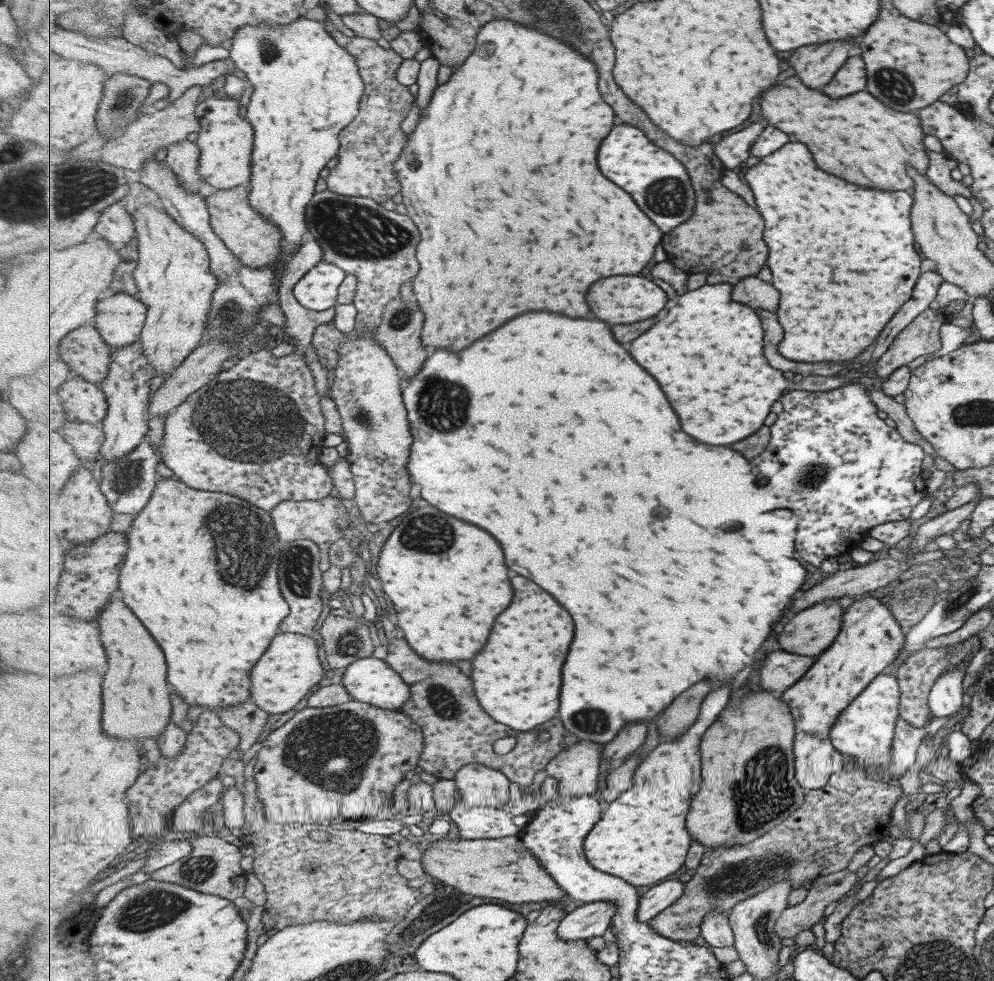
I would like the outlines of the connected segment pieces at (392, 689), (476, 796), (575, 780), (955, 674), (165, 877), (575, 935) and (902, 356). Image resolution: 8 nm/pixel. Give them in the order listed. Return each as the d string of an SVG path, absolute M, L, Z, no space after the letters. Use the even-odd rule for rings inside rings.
M372 656L347 666L342 684L354 700L387 710L401 710L411 698L411 686L394 667Z
M473 763L463 766L455 776L455 781L465 798L473 800L479 806L502 808L511 798L510 778L504 772L485 764Z
M575 742L561 750L547 765L546 774L558 780L560 796L585 796L599 790L599 774L605 745L599 742Z
M973 652L965 656L959 666L951 666L949 670L943 670L941 676L937 676L935 684L927 692L927 705L931 709L931 715L937 718L945 718L945 716L951 718L953 714L957 714L957 710L963 708L961 680L967 665L975 654L976 652Z
M209 833L197 838L195 841L191 841L191 844L193 844L194 849L189 856L177 860L171 866L157 870L151 874L151 879L157 880L158 882L179 884L197 892L217 895L232 901L243 897L247 884L247 872L241 866L241 860L243 860L241 848L235 846L235 844L225 842L222 838L222 833ZM235 884L237 884L237 888Z
M593 902L579 905L561 921L558 932L561 941L571 943L593 936L603 936L614 924L617 904Z
M927 307L898 333L885 353L876 361L875 374L885 378L893 370L908 366L919 356L940 350L939 328L945 321L939 319L935 309Z

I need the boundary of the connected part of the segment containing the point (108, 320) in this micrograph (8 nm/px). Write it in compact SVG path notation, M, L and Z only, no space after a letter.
M127 292L109 293L102 297L97 304L97 315L95 317L96 328L108 346L113 349L123 349L140 341L142 331L146 326L148 315L147 304L141 300L135 300Z

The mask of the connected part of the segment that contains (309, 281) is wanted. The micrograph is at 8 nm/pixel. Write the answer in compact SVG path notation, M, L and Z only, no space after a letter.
M323 260L296 284L295 297L305 308L319 312L329 310L339 303L339 289L347 275L340 266Z

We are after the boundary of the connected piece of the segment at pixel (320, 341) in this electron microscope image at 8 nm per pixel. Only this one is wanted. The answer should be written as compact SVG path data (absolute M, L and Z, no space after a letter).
M335 320L321 324L314 333L313 345L320 364L327 369L335 368L342 360L339 346L349 343L351 335L341 332Z

